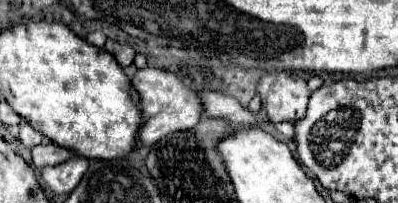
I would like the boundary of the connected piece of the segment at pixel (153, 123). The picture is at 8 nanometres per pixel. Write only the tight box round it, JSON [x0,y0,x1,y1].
[132,68,204,146]

